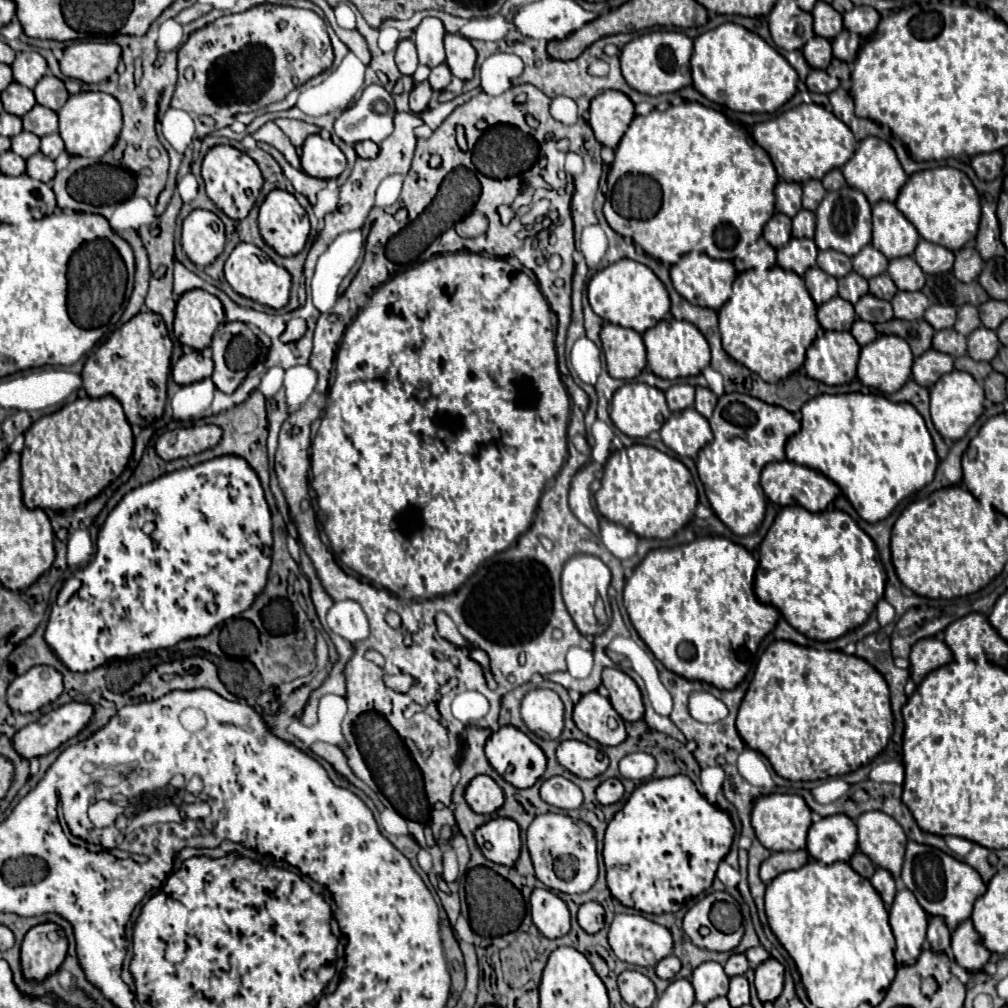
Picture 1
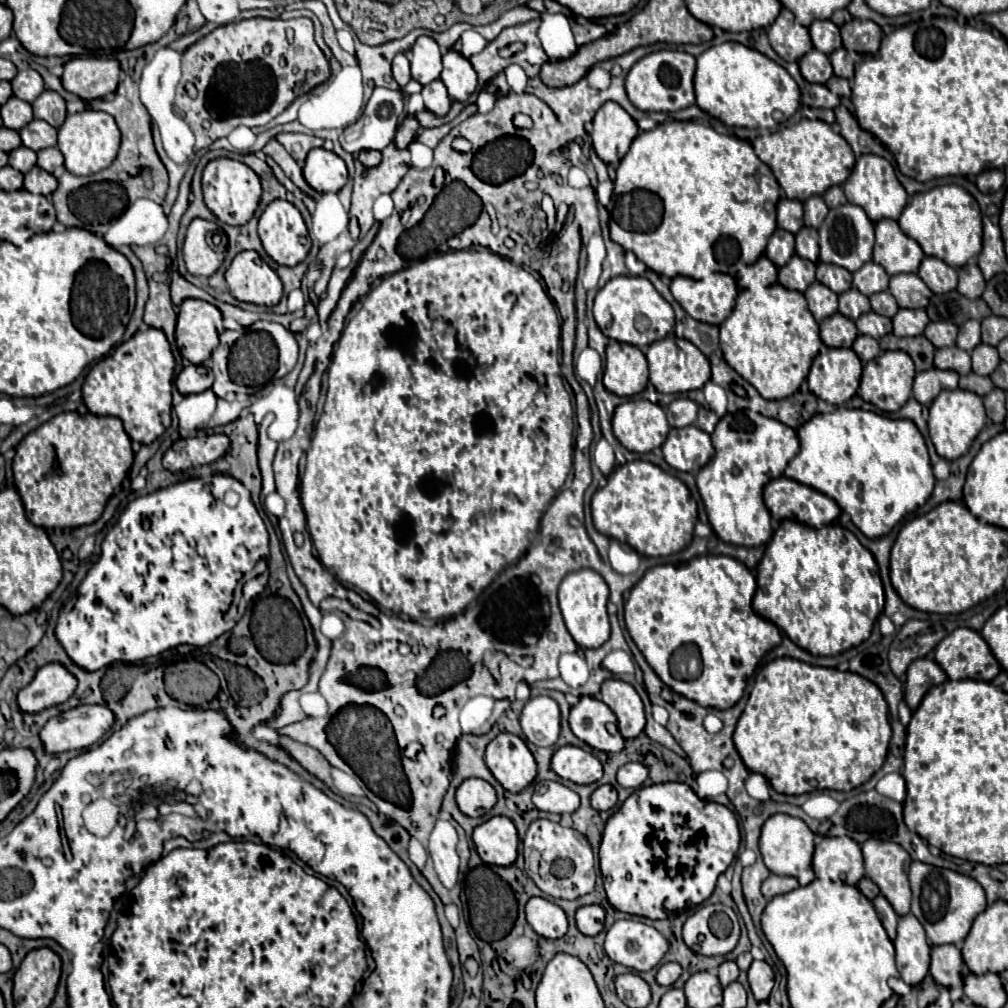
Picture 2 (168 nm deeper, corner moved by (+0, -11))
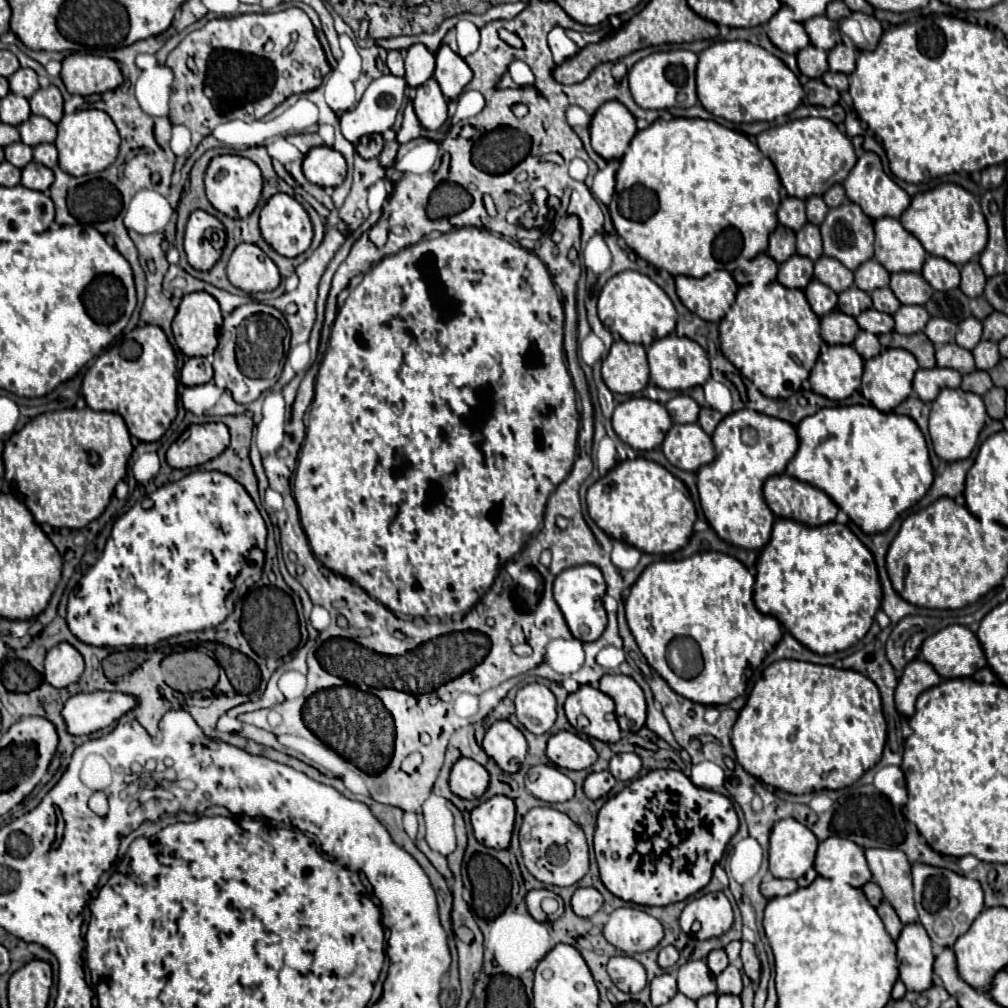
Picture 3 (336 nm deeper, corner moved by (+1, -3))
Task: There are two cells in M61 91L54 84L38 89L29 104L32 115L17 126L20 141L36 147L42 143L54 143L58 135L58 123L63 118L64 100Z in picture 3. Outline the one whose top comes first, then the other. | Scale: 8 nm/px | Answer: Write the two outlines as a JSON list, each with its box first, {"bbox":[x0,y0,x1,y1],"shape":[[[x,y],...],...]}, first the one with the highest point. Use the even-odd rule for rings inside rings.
[{"bbox":[28,84,64,123],"shape":[[[54,84],[49,85],[46,89],[38,89],[28,99],[31,113],[46,117],[52,123],[60,123],[64,114],[64,97],[61,94],[61,91]]]},{"bbox":[17,114,58,148],"shape":[[[32,114],[17,126],[17,130],[20,141],[32,148],[42,143],[54,143],[58,135],[58,124],[52,123],[46,117]]]}]

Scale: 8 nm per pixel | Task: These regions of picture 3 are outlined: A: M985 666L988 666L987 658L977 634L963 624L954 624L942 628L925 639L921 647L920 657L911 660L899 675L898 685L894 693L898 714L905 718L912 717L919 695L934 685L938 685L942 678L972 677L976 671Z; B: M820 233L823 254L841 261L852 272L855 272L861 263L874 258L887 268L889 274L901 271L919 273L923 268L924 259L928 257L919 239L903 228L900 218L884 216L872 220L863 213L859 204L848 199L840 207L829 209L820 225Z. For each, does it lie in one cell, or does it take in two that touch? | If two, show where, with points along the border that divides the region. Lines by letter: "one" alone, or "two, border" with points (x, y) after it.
A: two, border (920, 657), (926, 660), (942, 677)
B: two, border (874, 220), (873, 239), (874, 257)

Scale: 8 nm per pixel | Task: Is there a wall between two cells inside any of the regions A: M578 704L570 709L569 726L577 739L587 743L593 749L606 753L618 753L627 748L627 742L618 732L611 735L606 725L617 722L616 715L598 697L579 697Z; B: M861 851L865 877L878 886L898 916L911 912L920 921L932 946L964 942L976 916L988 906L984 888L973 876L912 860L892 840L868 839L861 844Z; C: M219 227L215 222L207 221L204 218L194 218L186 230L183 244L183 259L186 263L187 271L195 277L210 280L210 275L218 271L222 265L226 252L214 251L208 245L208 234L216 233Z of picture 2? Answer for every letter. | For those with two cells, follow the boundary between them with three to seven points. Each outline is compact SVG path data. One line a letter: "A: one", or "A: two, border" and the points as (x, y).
A: one
B: two, border (913, 860), (909, 864), (907, 872), (912, 896), (910, 901), (911, 911)
C: one

